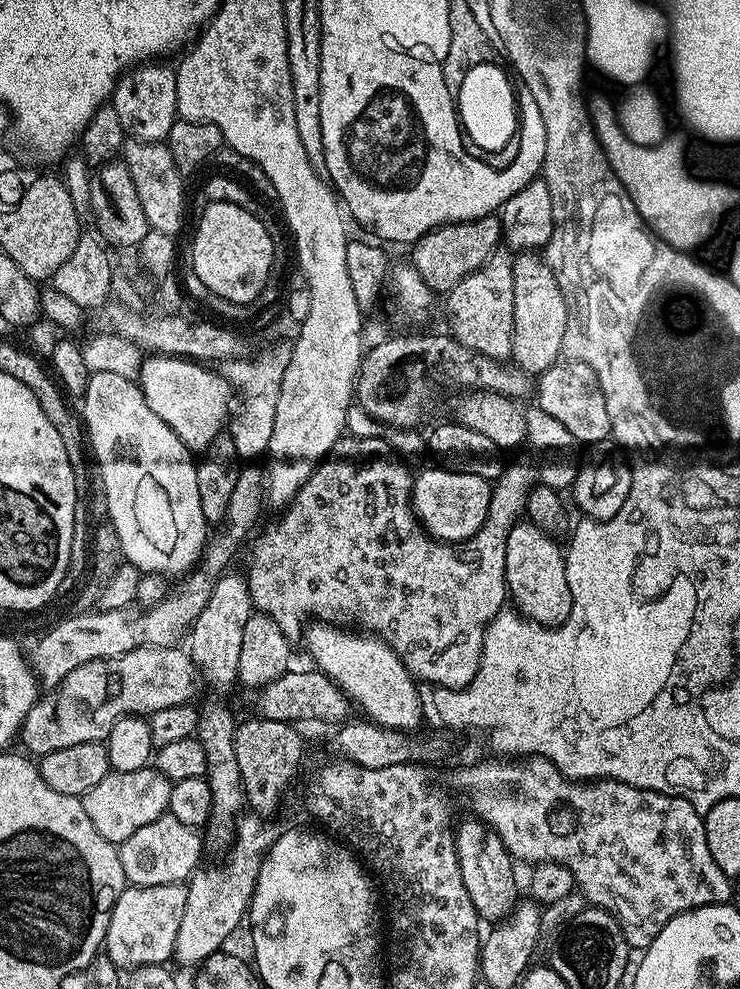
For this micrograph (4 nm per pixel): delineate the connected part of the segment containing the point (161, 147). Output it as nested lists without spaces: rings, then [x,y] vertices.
[[[131,138],[125,139],[122,149],[122,159],[130,172],[134,182],[134,190],[138,192],[138,202],[142,206],[142,214],[146,216],[149,229],[160,231],[164,235],[175,237],[176,231],[184,224],[184,180],[185,177],[178,170],[174,158],[170,154],[167,143],[142,142]]]

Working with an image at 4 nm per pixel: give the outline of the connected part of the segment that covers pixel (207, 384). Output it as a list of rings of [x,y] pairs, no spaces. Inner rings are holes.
[[[152,354],[143,361],[138,377],[150,410],[196,454],[211,448],[213,440],[225,431],[230,420],[228,407],[234,404],[233,385],[219,371],[211,372],[208,368],[211,367],[179,356]]]

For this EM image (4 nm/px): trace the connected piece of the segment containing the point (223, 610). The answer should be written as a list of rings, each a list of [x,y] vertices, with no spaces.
[[[235,570],[229,571],[214,586],[214,594],[210,594],[210,602],[206,602],[206,610],[198,614],[187,637],[187,651],[196,669],[200,671],[205,685],[213,684],[216,688],[228,688],[237,683],[238,654],[242,654],[242,630],[246,630],[246,622],[254,615],[247,579]]]

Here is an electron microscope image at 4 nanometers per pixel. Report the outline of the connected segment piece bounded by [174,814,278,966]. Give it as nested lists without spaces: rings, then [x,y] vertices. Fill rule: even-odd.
[[[244,814],[236,821],[236,839],[230,849],[228,865],[217,868],[201,867],[187,881],[186,910],[182,926],[178,926],[175,963],[199,966],[210,954],[221,951],[232,936],[232,931],[245,923],[257,890],[258,870],[265,852],[276,841],[277,829],[264,828],[265,821],[255,814]]]

